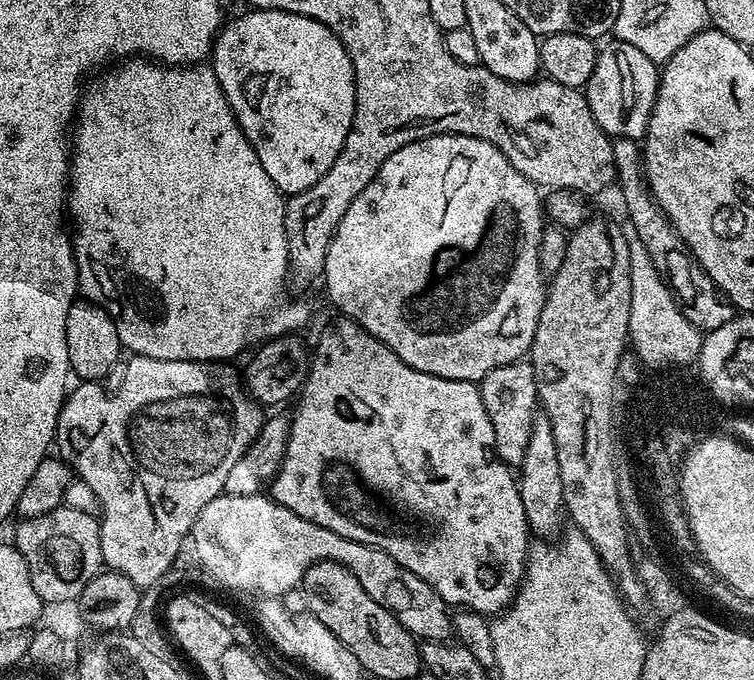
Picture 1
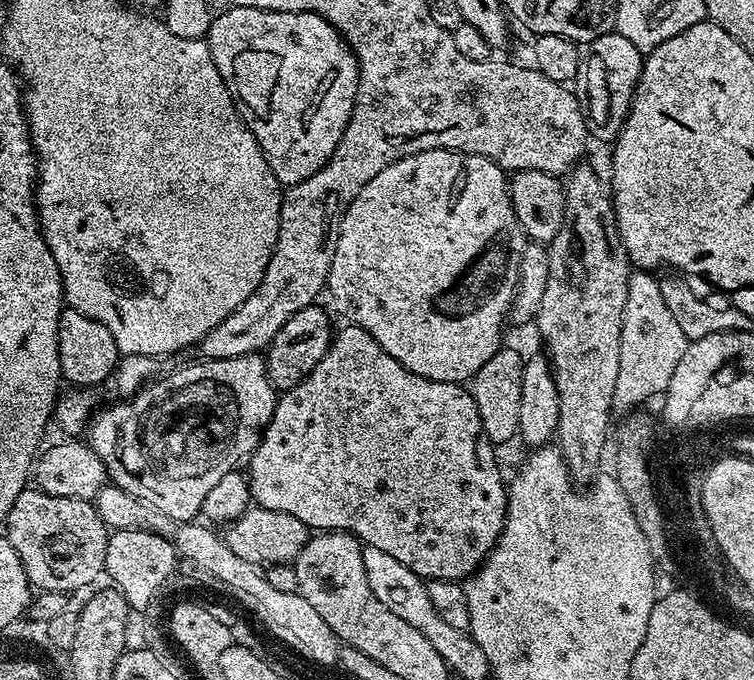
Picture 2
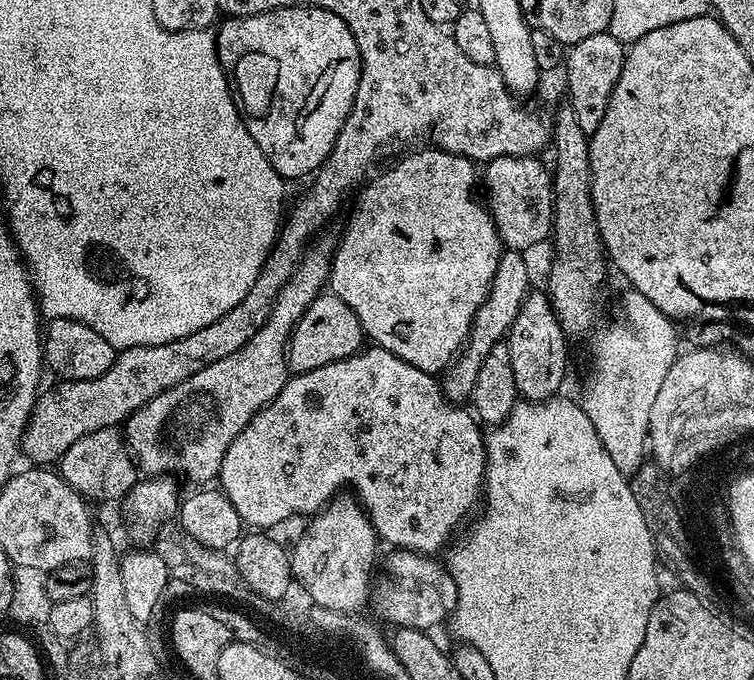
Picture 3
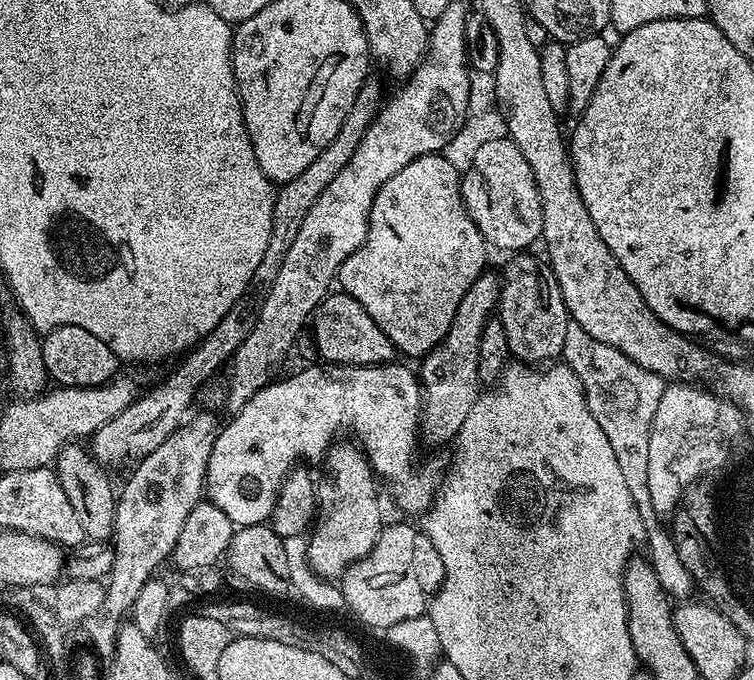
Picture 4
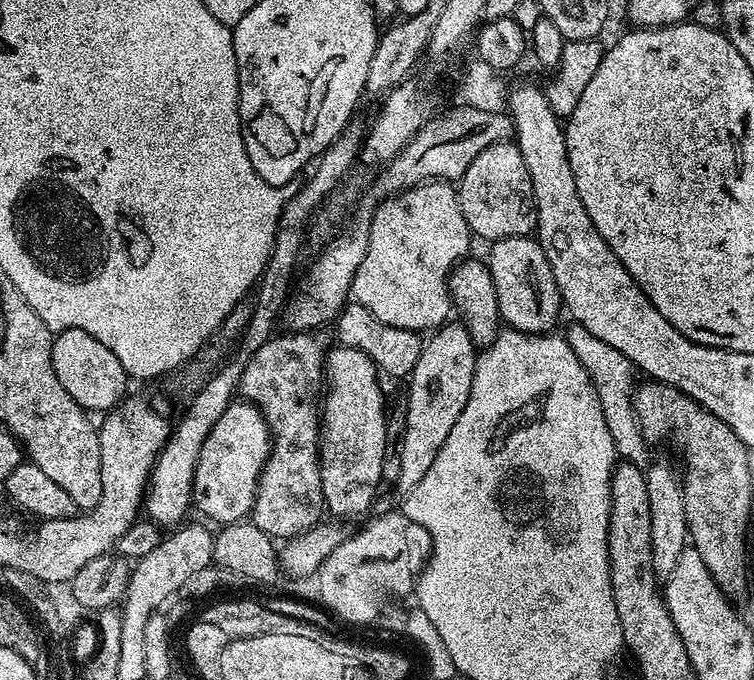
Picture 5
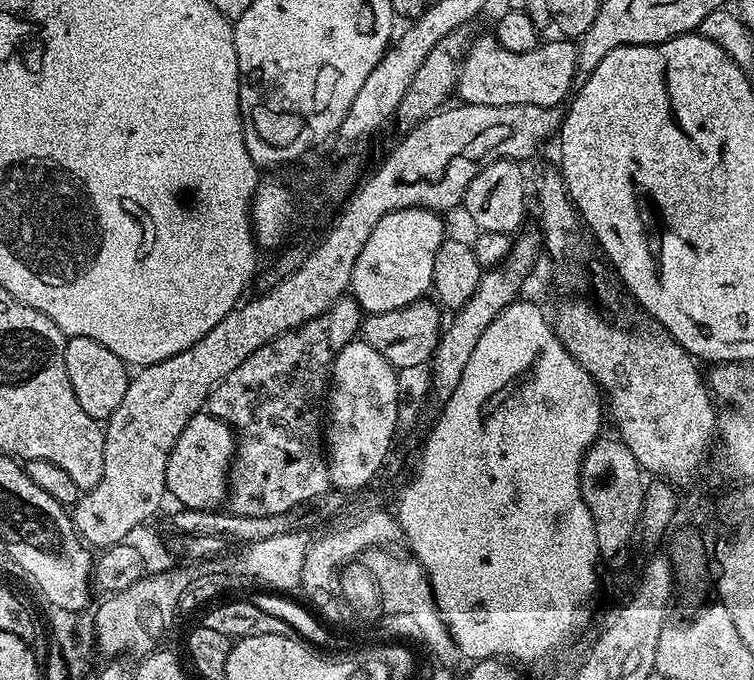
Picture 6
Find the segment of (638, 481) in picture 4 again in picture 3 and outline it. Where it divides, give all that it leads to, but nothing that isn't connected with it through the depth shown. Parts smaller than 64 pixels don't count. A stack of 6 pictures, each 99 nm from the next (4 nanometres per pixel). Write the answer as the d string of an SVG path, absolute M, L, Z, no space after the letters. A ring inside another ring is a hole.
M625 289L618 314L622 318L611 328L595 333L590 354L592 364L580 405L606 446L614 466L630 478L645 463L650 409L667 371L679 355L680 346L677 325L644 294Z

